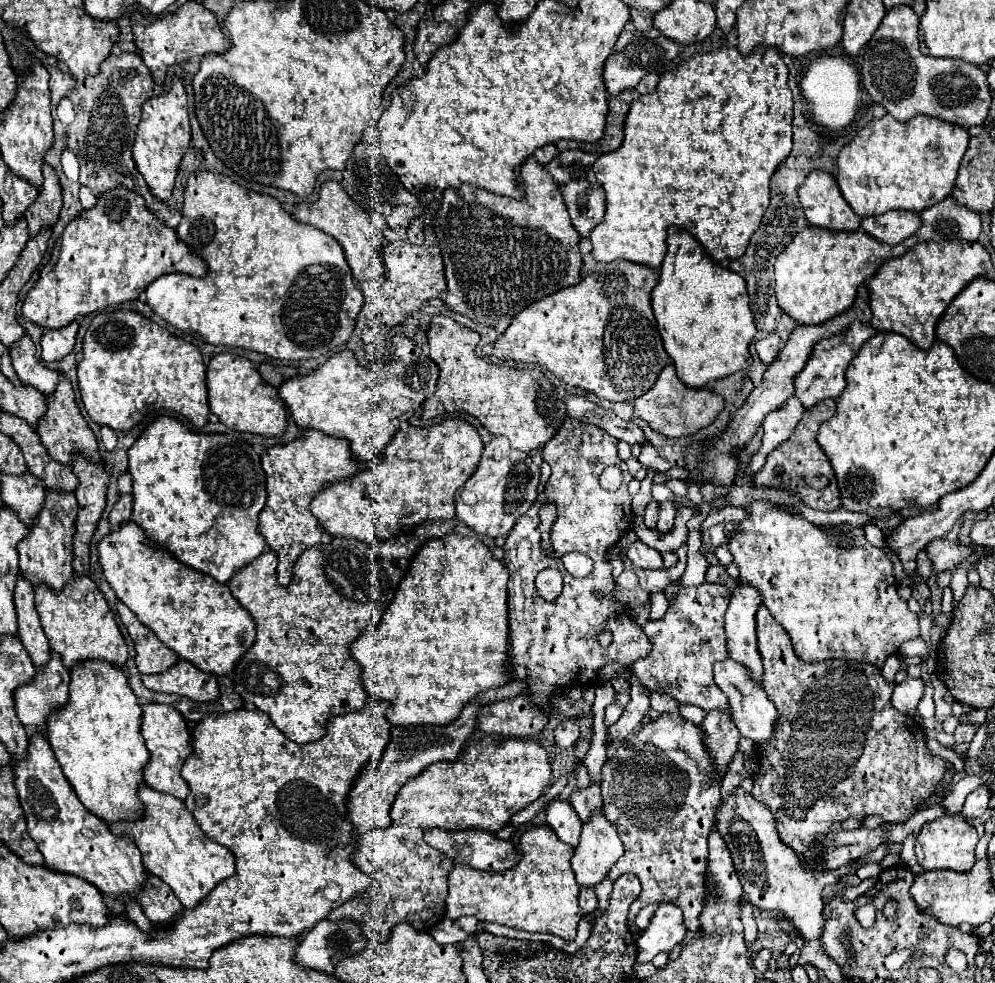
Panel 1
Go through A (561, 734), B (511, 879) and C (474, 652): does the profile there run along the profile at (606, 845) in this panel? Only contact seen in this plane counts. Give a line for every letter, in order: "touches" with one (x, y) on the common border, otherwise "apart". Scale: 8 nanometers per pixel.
A: apart
B: touches (572, 868)
C: apart

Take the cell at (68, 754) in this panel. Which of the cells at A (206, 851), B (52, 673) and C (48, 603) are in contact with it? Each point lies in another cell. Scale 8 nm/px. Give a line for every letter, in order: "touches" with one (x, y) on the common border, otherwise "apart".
A: touches (141, 808)
B: touches (59, 704)
C: touches (99, 659)

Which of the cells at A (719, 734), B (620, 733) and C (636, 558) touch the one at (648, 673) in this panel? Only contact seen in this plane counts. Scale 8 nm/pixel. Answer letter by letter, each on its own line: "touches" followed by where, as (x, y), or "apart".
A: touches (718, 709)
B: touches (640, 681)
C: apart

